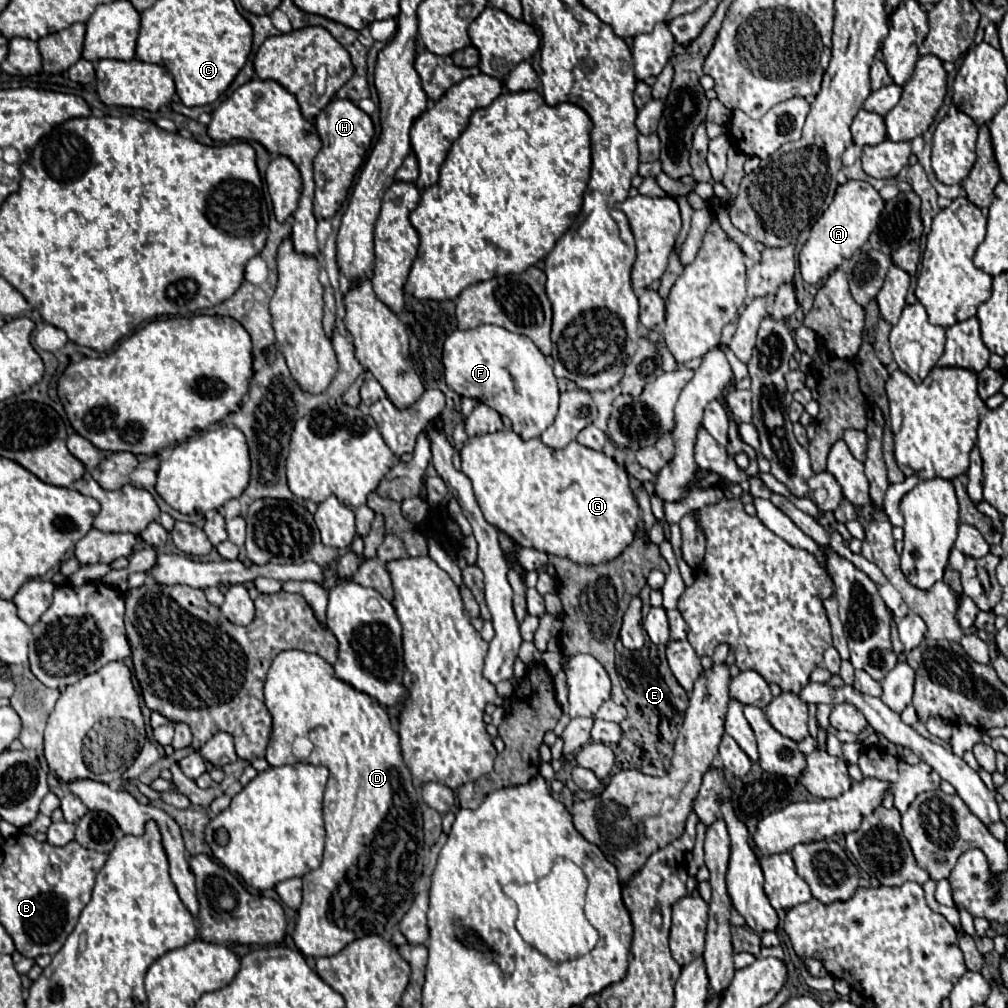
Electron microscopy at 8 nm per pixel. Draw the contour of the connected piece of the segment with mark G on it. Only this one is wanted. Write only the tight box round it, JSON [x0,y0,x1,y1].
[461,430,641,564]

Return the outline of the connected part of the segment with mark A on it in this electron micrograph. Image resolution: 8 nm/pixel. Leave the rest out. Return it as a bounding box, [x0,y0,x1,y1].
[799,180,885,284]

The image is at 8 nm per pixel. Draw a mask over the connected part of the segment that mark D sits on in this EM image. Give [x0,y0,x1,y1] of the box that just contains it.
[265,650,427,958]

